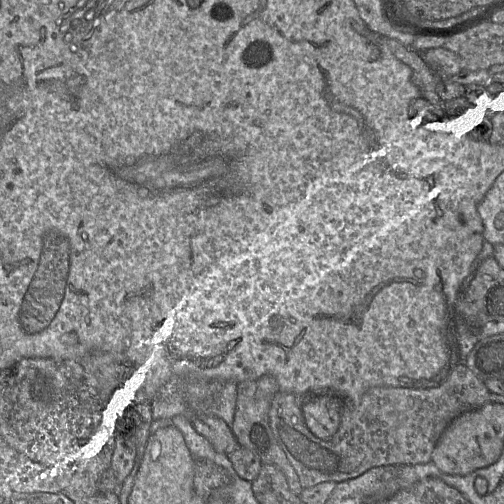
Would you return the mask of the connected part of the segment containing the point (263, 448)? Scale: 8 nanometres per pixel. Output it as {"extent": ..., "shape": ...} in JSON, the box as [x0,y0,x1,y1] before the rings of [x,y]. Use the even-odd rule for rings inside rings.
{"extent":[231,374,303,496],"shape":[[[265,374],[257,379],[245,380],[236,383],[236,408],[231,430],[239,445],[253,451],[263,463],[276,466],[286,477],[292,493],[299,496],[303,488],[299,477],[286,457],[286,454],[277,443],[269,424],[269,409],[274,395],[279,391],[276,379]]]}

